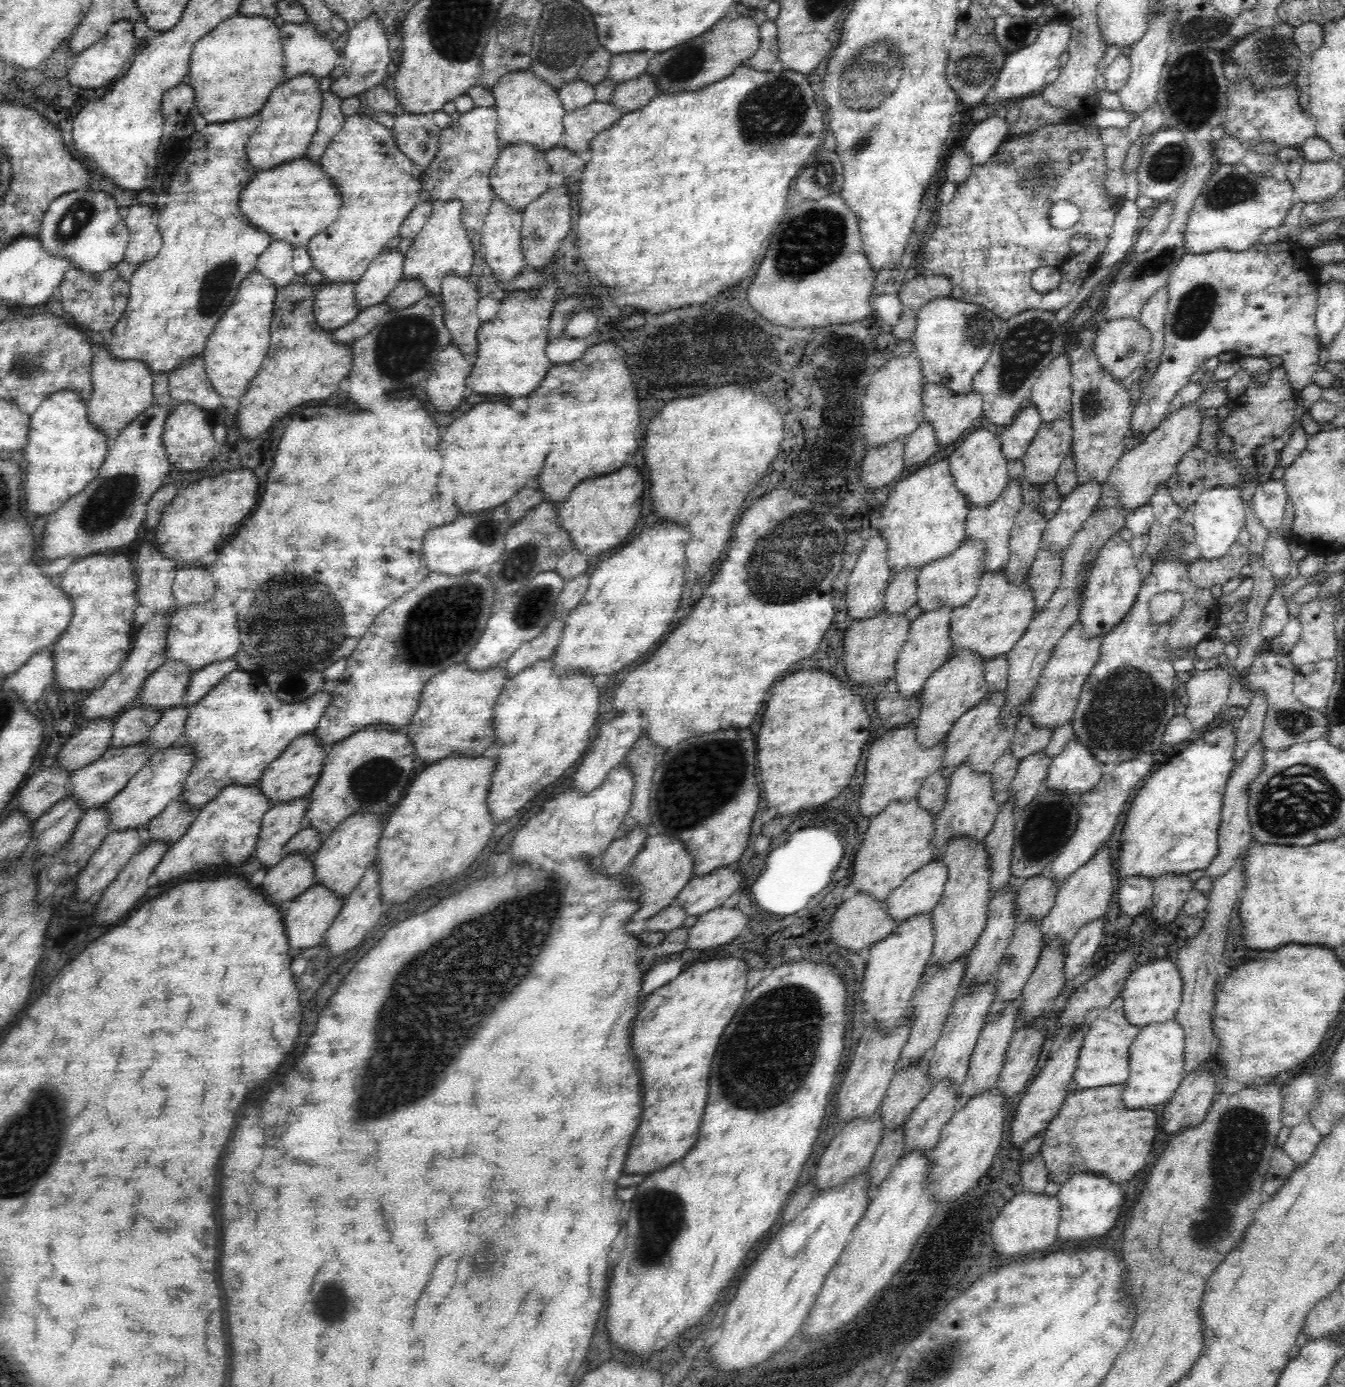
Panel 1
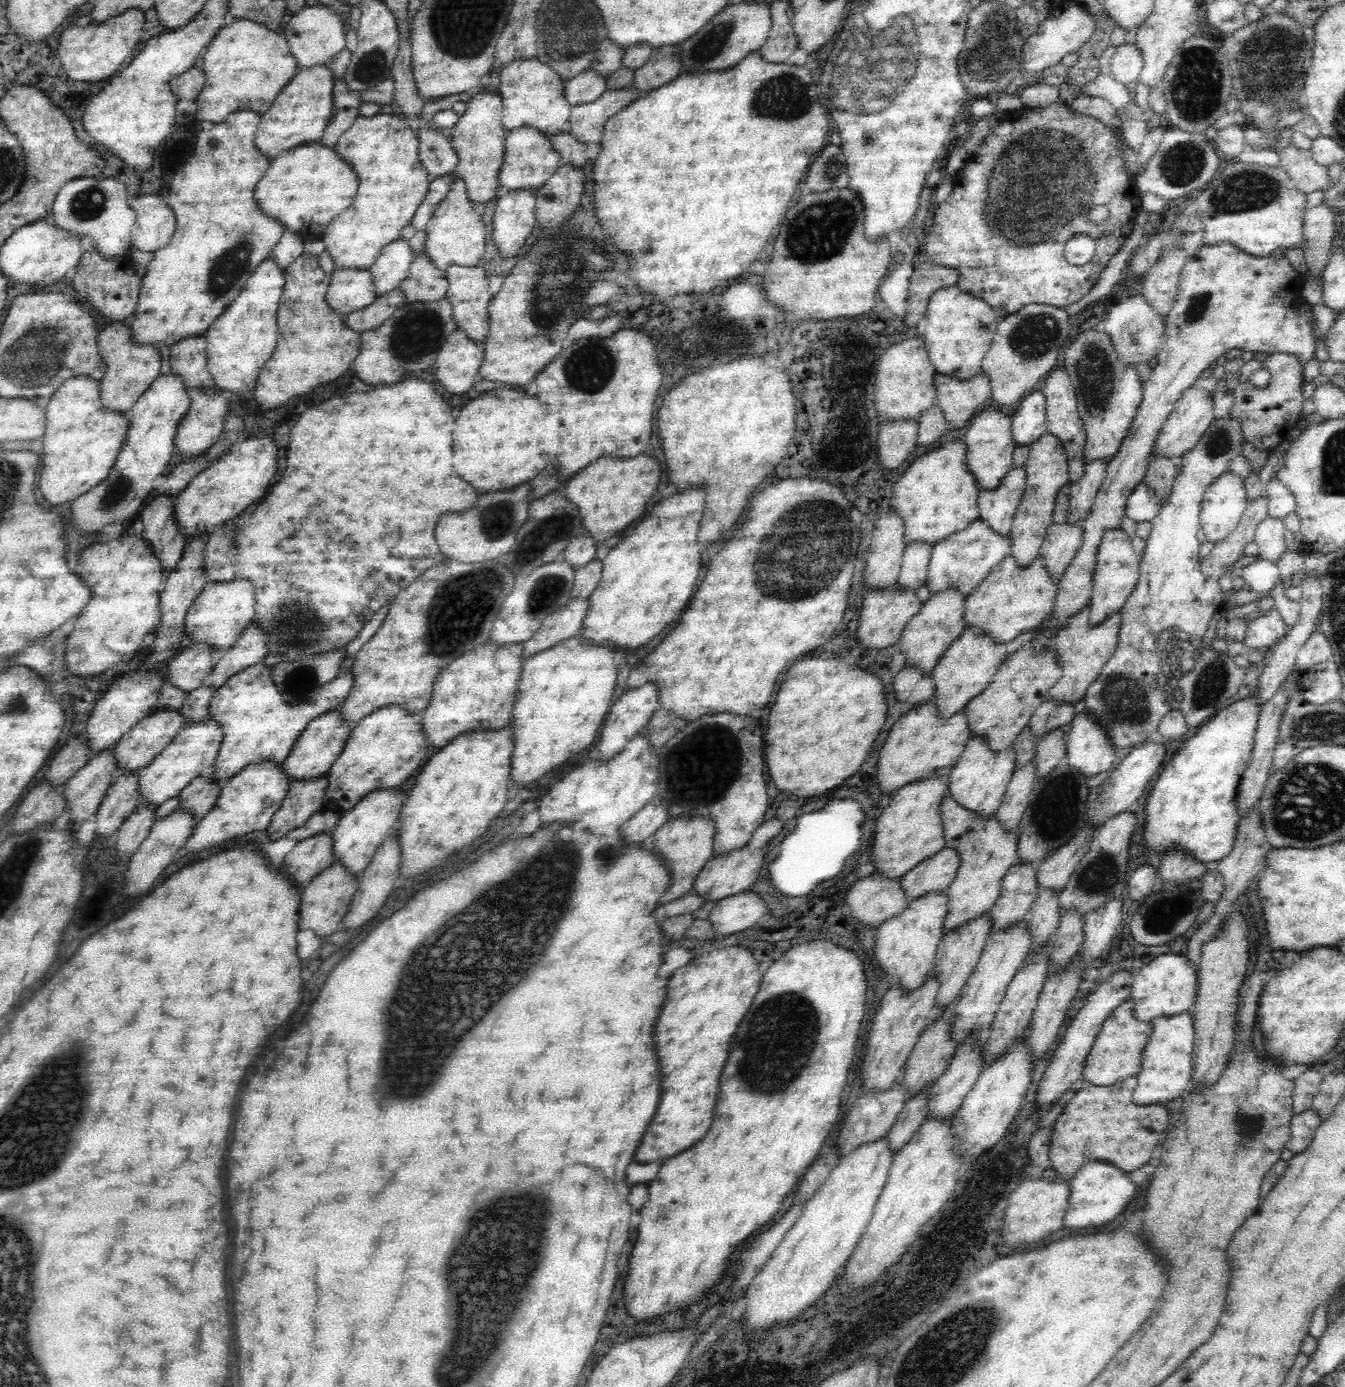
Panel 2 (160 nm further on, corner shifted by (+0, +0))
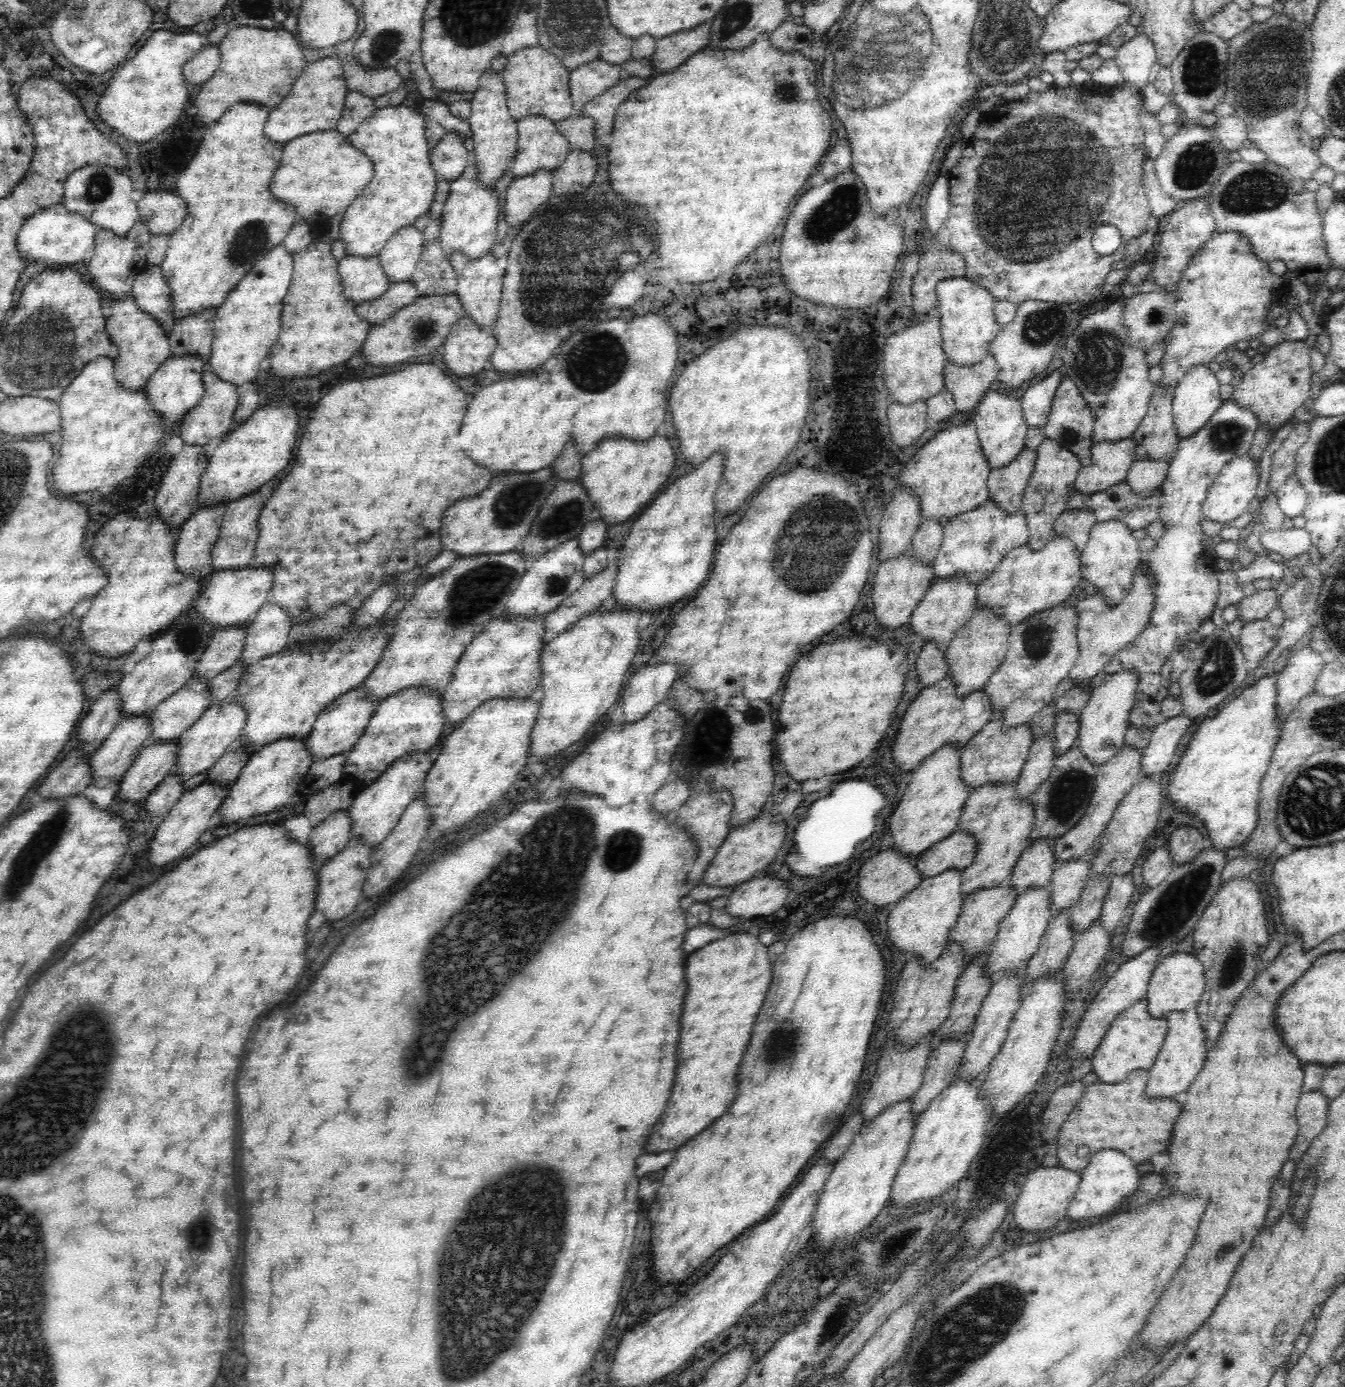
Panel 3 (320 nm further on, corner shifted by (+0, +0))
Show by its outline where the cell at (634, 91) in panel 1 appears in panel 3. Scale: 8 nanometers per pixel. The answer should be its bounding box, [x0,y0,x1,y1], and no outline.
[651,24,712,74]

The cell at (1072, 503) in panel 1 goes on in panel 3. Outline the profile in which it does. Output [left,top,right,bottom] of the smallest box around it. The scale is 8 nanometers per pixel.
[1075,436,1137,495]

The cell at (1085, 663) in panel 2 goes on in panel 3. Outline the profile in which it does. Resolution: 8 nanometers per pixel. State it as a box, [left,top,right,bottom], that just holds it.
[1069,566,1156,683]

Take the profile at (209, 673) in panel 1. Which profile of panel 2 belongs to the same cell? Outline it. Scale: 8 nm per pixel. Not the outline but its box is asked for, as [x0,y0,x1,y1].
[206,622,269,687]

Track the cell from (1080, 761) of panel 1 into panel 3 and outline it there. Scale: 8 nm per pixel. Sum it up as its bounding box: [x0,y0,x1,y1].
[1077,670,1137,766]

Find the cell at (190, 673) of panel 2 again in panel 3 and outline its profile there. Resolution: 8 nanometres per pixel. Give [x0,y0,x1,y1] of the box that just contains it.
[195,624,247,679]

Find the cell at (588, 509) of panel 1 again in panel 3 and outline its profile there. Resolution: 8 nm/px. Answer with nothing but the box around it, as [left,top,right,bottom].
[581,431,676,525]

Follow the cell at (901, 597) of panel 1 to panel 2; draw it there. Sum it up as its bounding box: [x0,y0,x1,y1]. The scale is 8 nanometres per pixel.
[896,540,934,590]

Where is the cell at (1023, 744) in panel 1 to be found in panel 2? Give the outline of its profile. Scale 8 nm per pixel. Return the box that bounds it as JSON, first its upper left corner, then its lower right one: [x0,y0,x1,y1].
[1029,699,1076,739]

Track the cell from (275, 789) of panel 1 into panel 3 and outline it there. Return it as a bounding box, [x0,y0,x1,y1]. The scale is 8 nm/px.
[305,685,378,762]

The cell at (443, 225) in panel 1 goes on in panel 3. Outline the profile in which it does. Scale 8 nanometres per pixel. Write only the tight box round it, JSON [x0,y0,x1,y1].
[438,165,500,259]

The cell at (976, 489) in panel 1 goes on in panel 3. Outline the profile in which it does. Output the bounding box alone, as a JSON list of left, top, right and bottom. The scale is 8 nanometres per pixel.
[972,390,1029,468]

